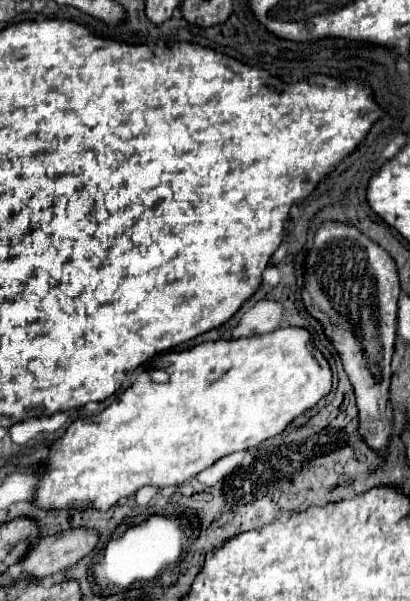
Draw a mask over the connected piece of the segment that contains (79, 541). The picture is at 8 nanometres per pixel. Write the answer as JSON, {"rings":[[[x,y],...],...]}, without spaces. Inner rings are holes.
{"rings":[[[71,528],[53,536],[39,538],[25,556],[23,574],[47,578],[77,564],[83,556],[91,554],[99,544],[99,530]]]}

